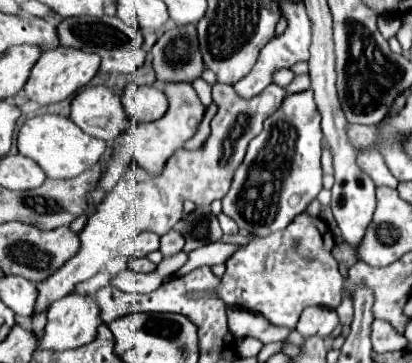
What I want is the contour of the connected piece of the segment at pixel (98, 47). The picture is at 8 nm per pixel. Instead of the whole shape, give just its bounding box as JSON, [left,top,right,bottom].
[58,17,144,73]

